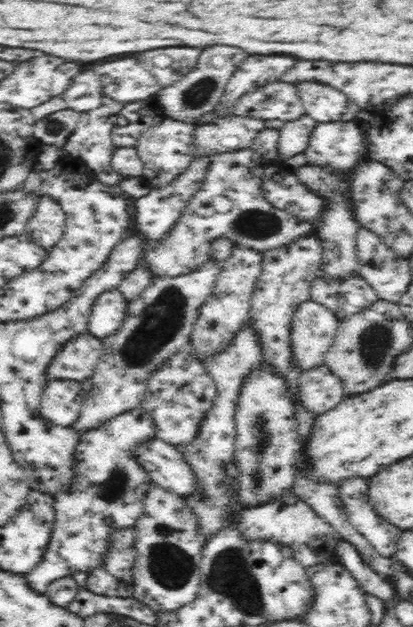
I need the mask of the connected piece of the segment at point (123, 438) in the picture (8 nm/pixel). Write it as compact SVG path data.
M138 404L133 410L123 412L99 427L81 433L74 457L74 482L61 488L61 492L53 496L56 518L49 546L41 562L25 576L33 591L45 595L48 585L55 580L73 576L77 572L89 574L93 568L99 568L104 553L109 550L109 532L112 532L113 528L129 528L136 525L137 519L144 512L146 492L155 484L150 480L150 475L137 463L135 452L139 444L145 444L145 441L153 438L157 438L153 419Z

